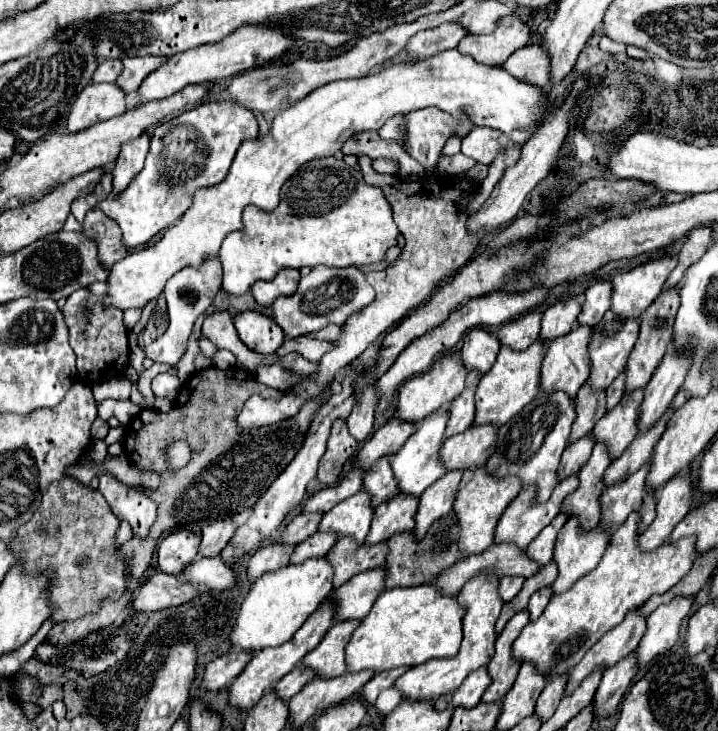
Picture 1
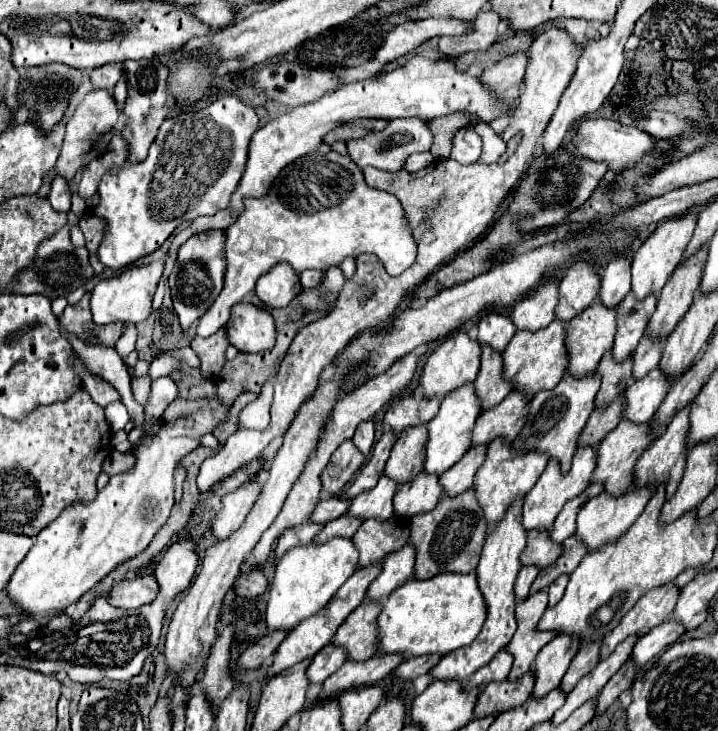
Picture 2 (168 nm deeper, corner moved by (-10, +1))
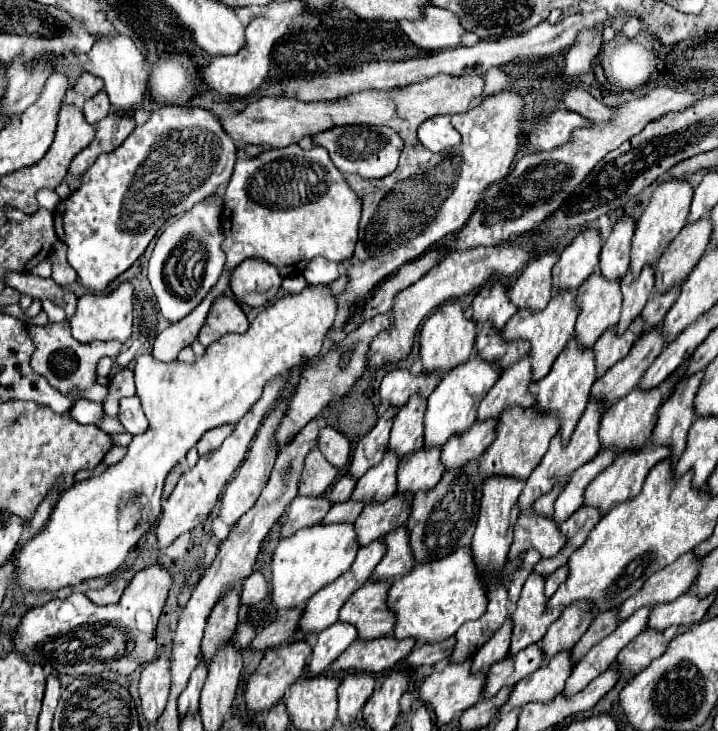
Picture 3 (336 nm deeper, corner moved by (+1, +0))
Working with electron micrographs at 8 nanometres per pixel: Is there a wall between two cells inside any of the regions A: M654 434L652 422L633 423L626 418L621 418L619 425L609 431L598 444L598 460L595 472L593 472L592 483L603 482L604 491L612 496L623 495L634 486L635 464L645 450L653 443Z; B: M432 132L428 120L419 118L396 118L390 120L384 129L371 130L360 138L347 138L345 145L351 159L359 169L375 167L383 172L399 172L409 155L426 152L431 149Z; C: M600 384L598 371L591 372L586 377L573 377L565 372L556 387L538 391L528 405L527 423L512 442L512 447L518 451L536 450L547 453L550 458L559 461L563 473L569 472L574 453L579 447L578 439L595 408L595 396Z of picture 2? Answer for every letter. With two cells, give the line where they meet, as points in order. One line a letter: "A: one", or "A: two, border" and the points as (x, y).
A: one
B: one
C: one

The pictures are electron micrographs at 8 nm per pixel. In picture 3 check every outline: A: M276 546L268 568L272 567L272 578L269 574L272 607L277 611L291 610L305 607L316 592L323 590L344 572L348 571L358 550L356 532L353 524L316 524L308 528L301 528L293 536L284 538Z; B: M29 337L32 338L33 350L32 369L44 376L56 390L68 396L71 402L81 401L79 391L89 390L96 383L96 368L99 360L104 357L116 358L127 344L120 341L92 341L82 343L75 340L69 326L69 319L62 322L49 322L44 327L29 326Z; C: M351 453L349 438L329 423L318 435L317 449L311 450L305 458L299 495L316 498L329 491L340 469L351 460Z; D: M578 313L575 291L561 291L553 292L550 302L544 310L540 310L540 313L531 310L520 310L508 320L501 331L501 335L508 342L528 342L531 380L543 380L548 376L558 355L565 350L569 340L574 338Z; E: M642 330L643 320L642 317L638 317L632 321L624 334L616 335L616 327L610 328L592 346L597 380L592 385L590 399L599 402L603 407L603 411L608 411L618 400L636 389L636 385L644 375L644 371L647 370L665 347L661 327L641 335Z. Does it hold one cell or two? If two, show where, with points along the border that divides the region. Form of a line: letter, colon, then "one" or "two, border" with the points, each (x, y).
A: one
B: one
C: two, border (317, 449), (328, 460), (339, 469)
D: one
E: two, border (641, 336), (633, 343), (626, 355), (597, 378)

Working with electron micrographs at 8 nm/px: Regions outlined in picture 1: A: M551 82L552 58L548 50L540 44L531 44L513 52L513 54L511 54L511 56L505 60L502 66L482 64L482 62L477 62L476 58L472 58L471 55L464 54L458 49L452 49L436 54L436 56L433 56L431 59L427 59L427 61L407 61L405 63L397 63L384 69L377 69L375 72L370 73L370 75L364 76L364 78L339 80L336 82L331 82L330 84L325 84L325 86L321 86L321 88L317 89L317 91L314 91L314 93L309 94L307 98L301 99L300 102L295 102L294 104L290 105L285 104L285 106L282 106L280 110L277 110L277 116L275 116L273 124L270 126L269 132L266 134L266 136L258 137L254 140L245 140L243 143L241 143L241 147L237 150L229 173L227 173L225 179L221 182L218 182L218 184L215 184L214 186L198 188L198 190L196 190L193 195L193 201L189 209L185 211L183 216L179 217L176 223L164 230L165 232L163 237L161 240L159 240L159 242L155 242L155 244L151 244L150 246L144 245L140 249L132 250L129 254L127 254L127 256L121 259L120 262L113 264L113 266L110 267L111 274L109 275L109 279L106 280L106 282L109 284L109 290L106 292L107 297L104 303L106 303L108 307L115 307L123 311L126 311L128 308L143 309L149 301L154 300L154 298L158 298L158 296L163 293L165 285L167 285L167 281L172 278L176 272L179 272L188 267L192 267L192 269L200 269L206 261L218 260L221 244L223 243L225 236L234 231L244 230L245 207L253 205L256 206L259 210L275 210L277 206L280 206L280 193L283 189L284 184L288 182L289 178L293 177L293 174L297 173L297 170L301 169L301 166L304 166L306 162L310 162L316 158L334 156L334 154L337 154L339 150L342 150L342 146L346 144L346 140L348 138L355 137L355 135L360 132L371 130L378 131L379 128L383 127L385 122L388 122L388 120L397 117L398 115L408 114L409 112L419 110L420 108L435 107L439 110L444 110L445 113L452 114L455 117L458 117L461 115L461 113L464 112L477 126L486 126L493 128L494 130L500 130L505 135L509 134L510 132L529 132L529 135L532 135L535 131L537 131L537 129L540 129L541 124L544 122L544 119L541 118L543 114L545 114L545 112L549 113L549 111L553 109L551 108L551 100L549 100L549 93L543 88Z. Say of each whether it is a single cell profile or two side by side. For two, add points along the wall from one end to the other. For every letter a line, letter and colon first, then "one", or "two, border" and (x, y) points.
A: two, border (501, 67), (515, 77), (532, 82), (542, 88)

